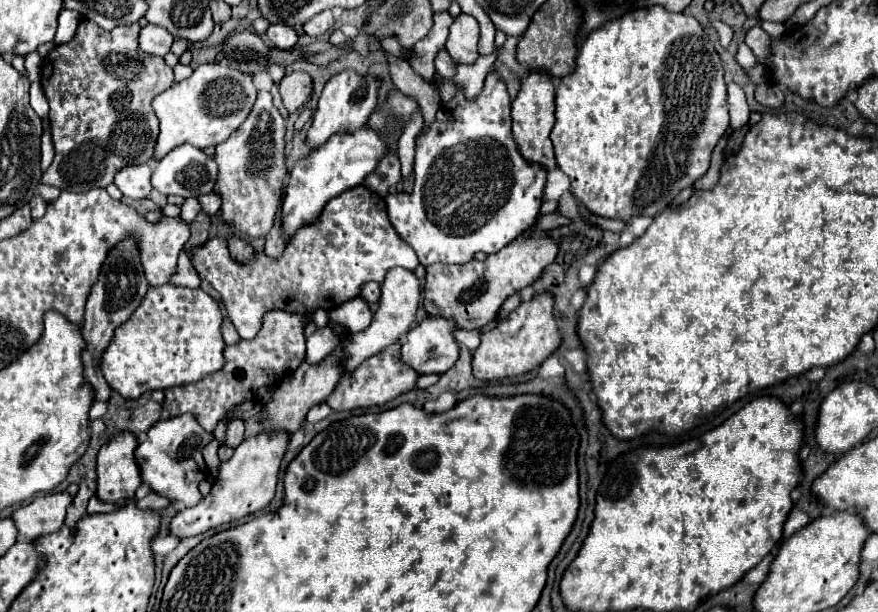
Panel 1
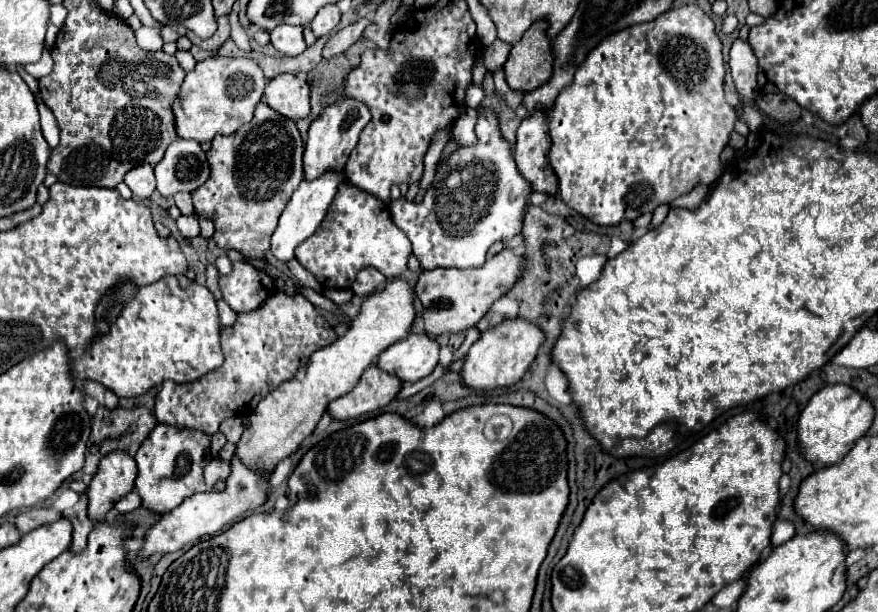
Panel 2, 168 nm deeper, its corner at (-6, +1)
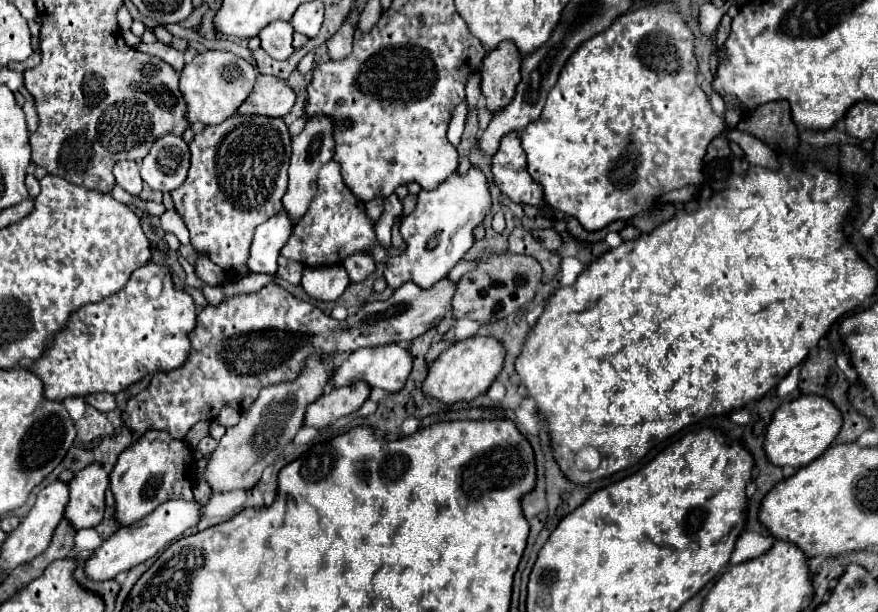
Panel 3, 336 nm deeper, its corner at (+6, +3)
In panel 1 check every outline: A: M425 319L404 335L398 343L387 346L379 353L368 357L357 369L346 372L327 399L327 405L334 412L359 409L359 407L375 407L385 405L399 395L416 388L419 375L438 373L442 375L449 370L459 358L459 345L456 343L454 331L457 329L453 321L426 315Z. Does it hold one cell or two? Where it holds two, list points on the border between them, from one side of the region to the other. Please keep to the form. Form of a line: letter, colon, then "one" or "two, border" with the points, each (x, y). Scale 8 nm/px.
A: two, border (400, 342), (398, 358), (419, 374)

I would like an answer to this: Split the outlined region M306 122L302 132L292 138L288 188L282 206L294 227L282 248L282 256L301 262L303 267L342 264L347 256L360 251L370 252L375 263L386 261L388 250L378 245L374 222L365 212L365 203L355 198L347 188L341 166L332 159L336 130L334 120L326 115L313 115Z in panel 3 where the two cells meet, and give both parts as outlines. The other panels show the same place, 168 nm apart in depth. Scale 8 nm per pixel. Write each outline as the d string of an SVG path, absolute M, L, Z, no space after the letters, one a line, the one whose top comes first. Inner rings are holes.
M313 115L306 120L305 127L298 136L292 138L292 155L288 167L288 188L282 199L283 211L290 223L295 224L307 212L317 191L318 172L331 161L335 142L336 124L326 115Z
M331 159L319 170L315 197L307 212L294 224L281 254L284 258L301 262L303 267L321 267L342 264L347 256L360 251L370 252L375 263L388 259L388 250L378 245L374 222L365 212L365 203L355 198L347 188L341 174L341 166Z

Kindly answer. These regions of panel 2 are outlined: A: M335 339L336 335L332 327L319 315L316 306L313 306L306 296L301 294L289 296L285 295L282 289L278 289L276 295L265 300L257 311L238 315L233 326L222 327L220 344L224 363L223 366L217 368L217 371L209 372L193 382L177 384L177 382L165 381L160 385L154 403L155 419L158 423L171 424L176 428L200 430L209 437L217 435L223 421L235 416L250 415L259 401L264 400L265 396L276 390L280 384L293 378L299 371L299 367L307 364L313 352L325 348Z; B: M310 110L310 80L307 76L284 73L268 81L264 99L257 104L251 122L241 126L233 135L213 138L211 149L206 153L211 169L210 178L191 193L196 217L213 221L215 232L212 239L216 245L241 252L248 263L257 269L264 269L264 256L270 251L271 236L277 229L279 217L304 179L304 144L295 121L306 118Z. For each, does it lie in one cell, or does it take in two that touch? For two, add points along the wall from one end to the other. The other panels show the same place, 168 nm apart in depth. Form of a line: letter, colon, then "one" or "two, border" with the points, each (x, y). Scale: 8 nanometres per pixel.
A: one
B: two, border (263, 101), (279, 112), (294, 121)

